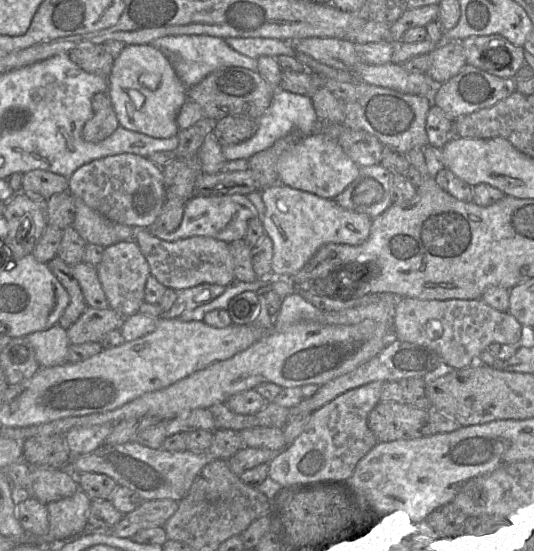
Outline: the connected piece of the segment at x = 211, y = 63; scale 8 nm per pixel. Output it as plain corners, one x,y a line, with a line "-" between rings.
169,35
157,38
151,43
163,52
187,89
197,85
211,72
222,67
243,67
257,71
257,59
243,55
231,48
223,38
210,35

